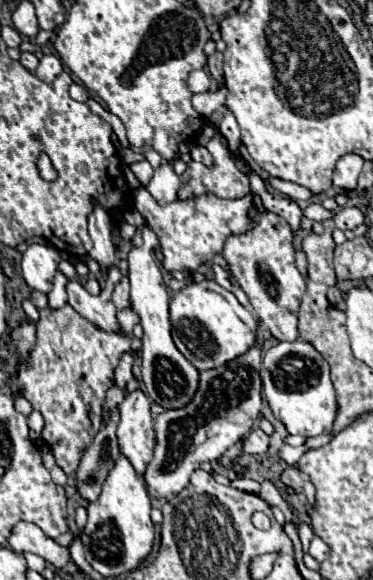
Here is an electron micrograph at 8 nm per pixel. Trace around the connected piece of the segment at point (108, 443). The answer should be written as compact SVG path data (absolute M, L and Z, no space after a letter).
M114 411L110 423L94 437L92 447L84 451L82 463L76 471L76 479L78 479L76 487L88 503L100 495L102 483L118 457L118 439L116 439L118 417L120 417L118 411Z

